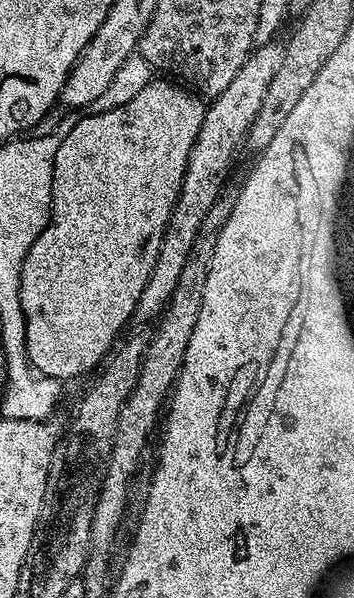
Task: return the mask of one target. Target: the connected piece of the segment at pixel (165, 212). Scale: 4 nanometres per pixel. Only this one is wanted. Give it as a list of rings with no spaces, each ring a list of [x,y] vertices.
[[[154,78],[148,86],[144,86],[144,90],[140,90],[140,94],[136,94],[136,98],[132,98],[132,102],[124,102],[124,106],[116,106],[107,112],[83,115],[86,116],[83,120],[75,119],[72,130],[60,142],[60,150],[56,150],[56,162],[52,170],[50,220],[46,224],[46,229],[40,234],[40,238],[36,238],[32,250],[28,250],[20,274],[20,306],[24,310],[26,319],[26,353],[30,365],[41,376],[56,378],[63,382],[74,380],[77,376],[88,375],[89,377],[111,355],[112,349],[119,343],[123,335],[122,327],[134,320],[136,302],[140,302],[140,294],[144,294],[144,286],[148,286],[148,278],[156,266],[156,258],[160,258],[160,244],[166,228],[170,225],[170,215],[178,201],[178,195],[182,193],[188,154],[204,122],[207,105],[201,102],[203,103],[189,87],[170,78]]]

